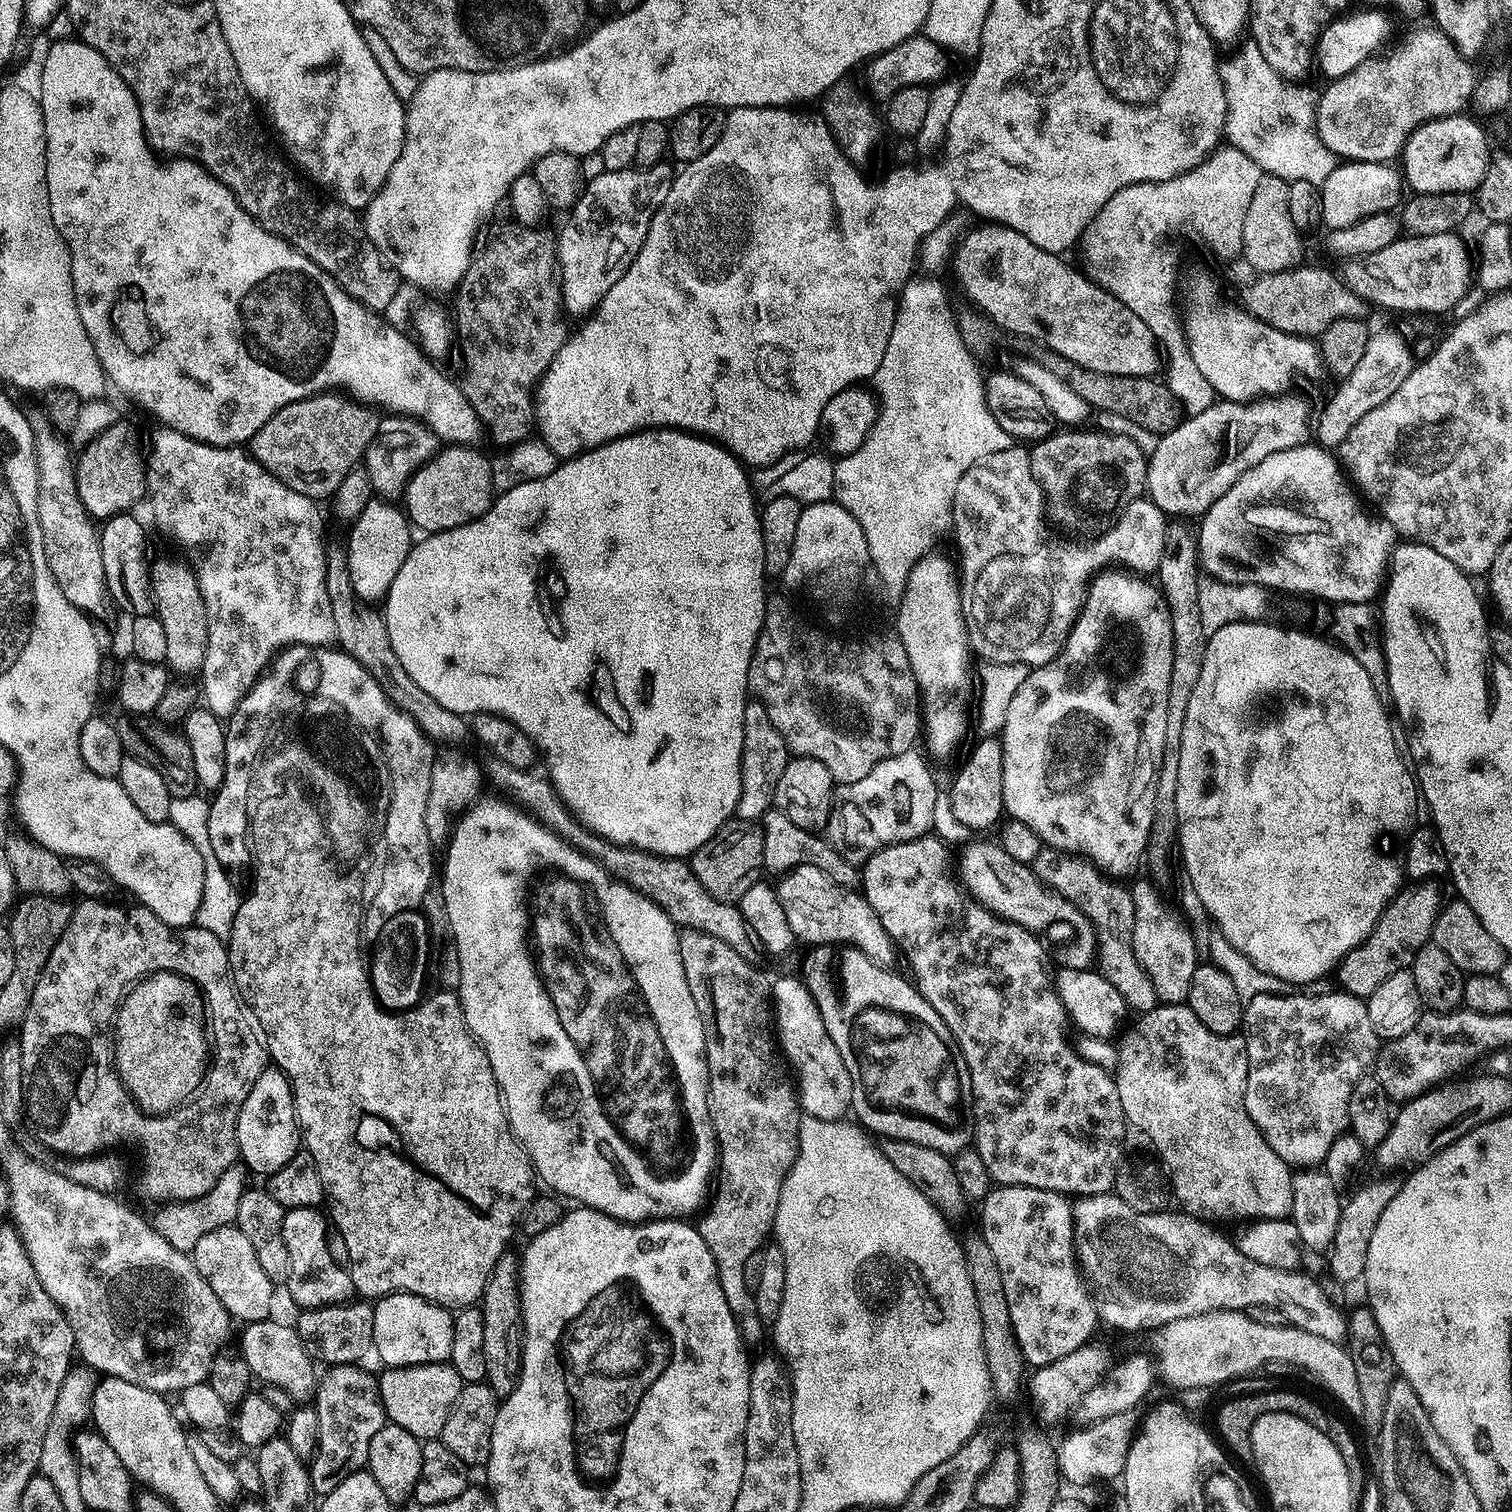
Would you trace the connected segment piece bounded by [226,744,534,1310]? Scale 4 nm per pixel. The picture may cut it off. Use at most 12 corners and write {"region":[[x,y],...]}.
{"region":[[258,772],[226,941],[364,1298],[483,1297],[532,1162],[360,957],[365,809]]}

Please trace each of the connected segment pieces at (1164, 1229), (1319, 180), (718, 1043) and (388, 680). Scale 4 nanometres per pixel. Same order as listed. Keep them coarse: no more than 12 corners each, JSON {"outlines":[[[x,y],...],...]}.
{"outlines":[[[1112,1192],[1073,1205],[1096,1315],[1120,1332],[1212,1312],[1200,1252],[1236,1244]],[[1244,39],[1218,64],[1227,143],[1261,173],[1324,185],[1315,107]],[[680,932],[708,992],[718,1153],[694,1227],[745,1345],[763,1338],[745,1263],[776,1223],[802,1143],[769,977]],[[329,543],[335,643],[439,742],[470,724],[406,674],[379,611],[358,598],[348,553]]]}

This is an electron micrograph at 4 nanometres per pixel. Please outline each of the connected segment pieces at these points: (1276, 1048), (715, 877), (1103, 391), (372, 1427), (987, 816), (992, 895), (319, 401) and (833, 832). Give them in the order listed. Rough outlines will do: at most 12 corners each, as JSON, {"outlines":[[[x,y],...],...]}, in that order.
{"outlines":[[[1258,994],[1244,1101],[1320,1166],[1382,1041],[1367,1003]],[[729,820],[690,863],[706,894],[736,904],[764,863],[759,823]],[[1049,355],[1089,409],[1163,434],[1182,419],[1167,383],[1088,372]],[[333,1364],[314,1393],[308,1477],[323,1498],[367,1465],[386,1423],[380,1381]],[[985,735],[946,800],[972,834],[1005,815],[1004,745]],[[973,839],[962,880],[994,915],[1031,932],[1068,924],[1067,967],[1091,969],[1092,924],[999,843]],[[327,390],[288,403],[250,454],[322,502],[376,439],[371,405]],[[913,750],[831,793],[832,851],[863,865],[933,827],[936,780]]]}

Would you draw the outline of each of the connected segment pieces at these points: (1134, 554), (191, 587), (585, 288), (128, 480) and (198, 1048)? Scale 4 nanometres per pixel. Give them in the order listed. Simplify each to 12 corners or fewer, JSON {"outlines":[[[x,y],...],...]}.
{"outlines":[[[1024,446],[958,478],[968,643],[994,664],[1060,653],[1086,585],[1159,569],[1141,498],[1097,540],[1048,529]],[[187,559],[150,564],[166,664],[206,658],[208,607]],[[671,163],[600,170],[558,232],[564,307],[595,313],[646,242]],[[119,422],[75,457],[78,498],[93,521],[146,496],[136,434]],[[145,977],[114,1021],[132,1097],[164,1110],[198,1082],[203,997]]]}

